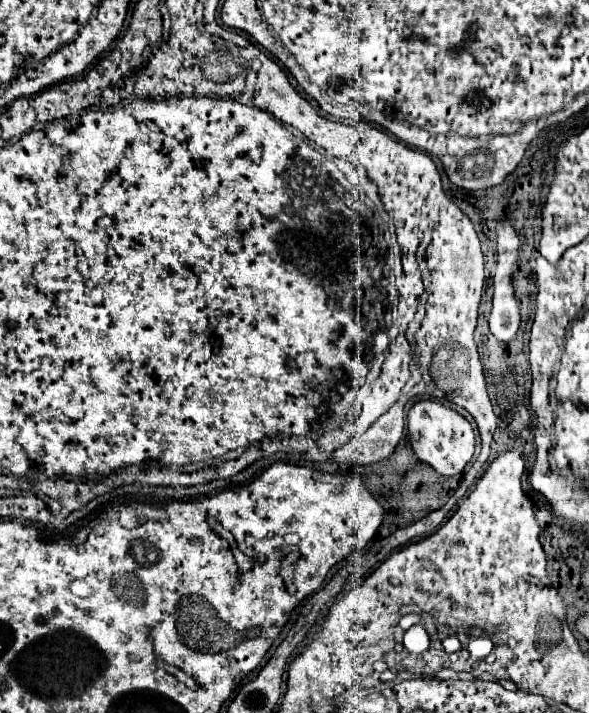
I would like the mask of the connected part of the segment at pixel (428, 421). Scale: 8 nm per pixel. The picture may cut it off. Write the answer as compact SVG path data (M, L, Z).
M420 399L408 411L408 435L416 457L428 465L432 465L440 475L458 475L466 467L466 463L474 455L474 431L472 425L452 407L436 401L436 399Z

